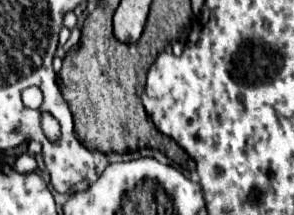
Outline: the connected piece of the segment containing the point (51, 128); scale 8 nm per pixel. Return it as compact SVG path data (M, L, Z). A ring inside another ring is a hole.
M43 113L41 115L41 126L50 140L57 141L60 138L60 125L49 113Z

